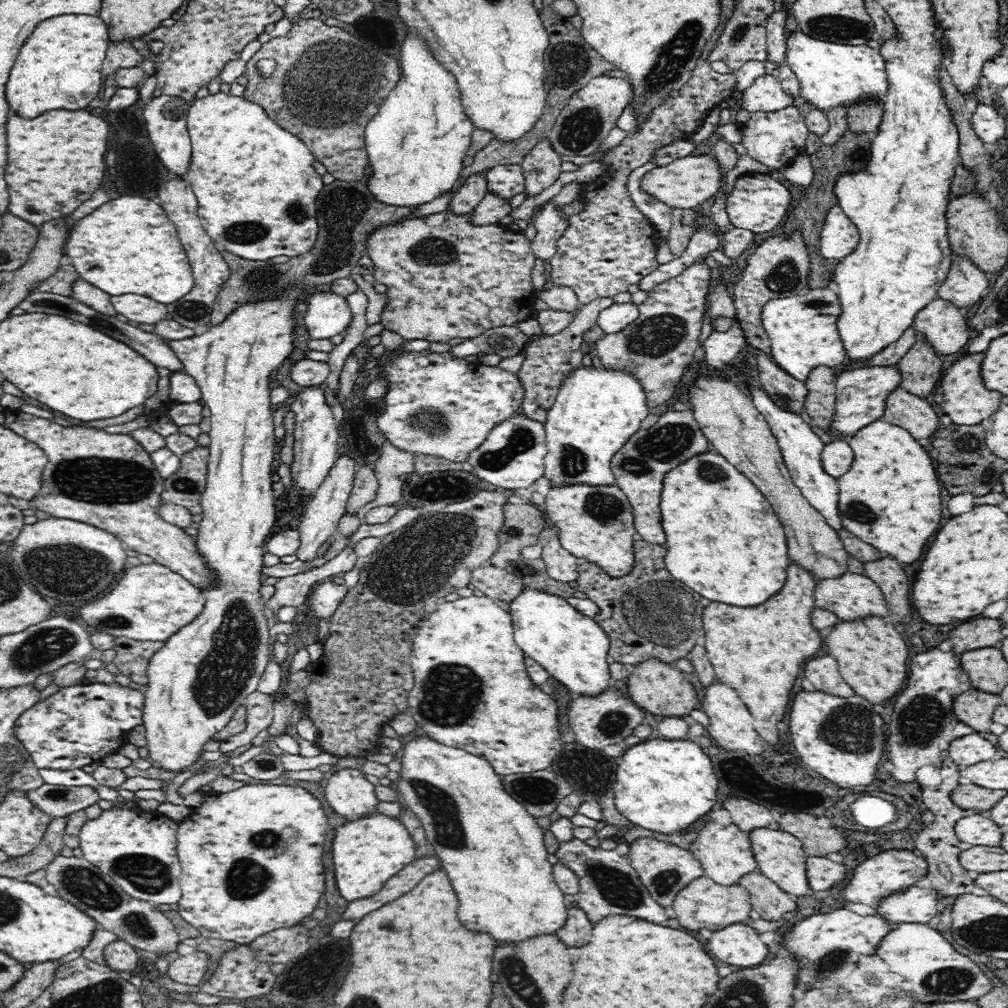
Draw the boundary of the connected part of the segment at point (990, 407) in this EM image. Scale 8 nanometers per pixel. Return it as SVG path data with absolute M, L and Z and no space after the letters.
M984 352L978 354L968 354L944 370L939 383L943 390L943 401L940 404L941 410L950 416L951 422L957 425L975 425L988 418L1000 404L1002 394L1000 392L990 392L980 376L980 366L984 360Z

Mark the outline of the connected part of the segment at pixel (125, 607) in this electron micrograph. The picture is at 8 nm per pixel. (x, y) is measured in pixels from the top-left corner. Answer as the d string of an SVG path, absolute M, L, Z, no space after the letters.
M154 561L124 570L121 581L109 593L80 608L78 620L91 632L104 632L114 638L164 642L191 624L204 609L202 591L166 566Z

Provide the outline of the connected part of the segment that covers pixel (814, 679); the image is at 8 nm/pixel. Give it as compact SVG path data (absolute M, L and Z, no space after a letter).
M829 653L821 657L813 657L804 665L804 676L814 684L815 690L842 698L854 696L855 691L842 679L838 663Z

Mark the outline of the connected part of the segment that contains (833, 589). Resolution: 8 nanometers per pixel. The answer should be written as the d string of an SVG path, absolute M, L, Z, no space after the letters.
M848 571L838 578L816 581L814 600L815 607L828 610L828 613L836 615L842 622L860 621L869 617L888 619L888 608L883 592L864 574L852 574Z

